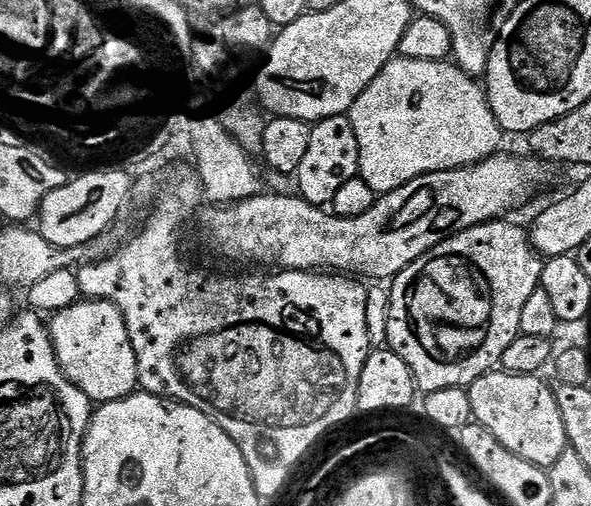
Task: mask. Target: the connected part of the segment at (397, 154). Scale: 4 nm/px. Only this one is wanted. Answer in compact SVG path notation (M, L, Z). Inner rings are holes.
M396 56L379 72L377 79L373 79L373 83L369 83L369 87L365 87L365 91L361 91L361 95L353 103L349 116L353 123L353 131L357 131L359 176L363 178L365 183L369 183L369 187L373 187L373 191L377 195L392 193L397 187L401 187L426 173L445 171L446 169L460 169L466 165L476 165L479 161L485 160L486 157L492 157L494 153L500 152L502 145L499 144L505 140L504 131L497 123L497 119L487 102L484 86L450 60L430 61L429 59L409 59L408 57Z

